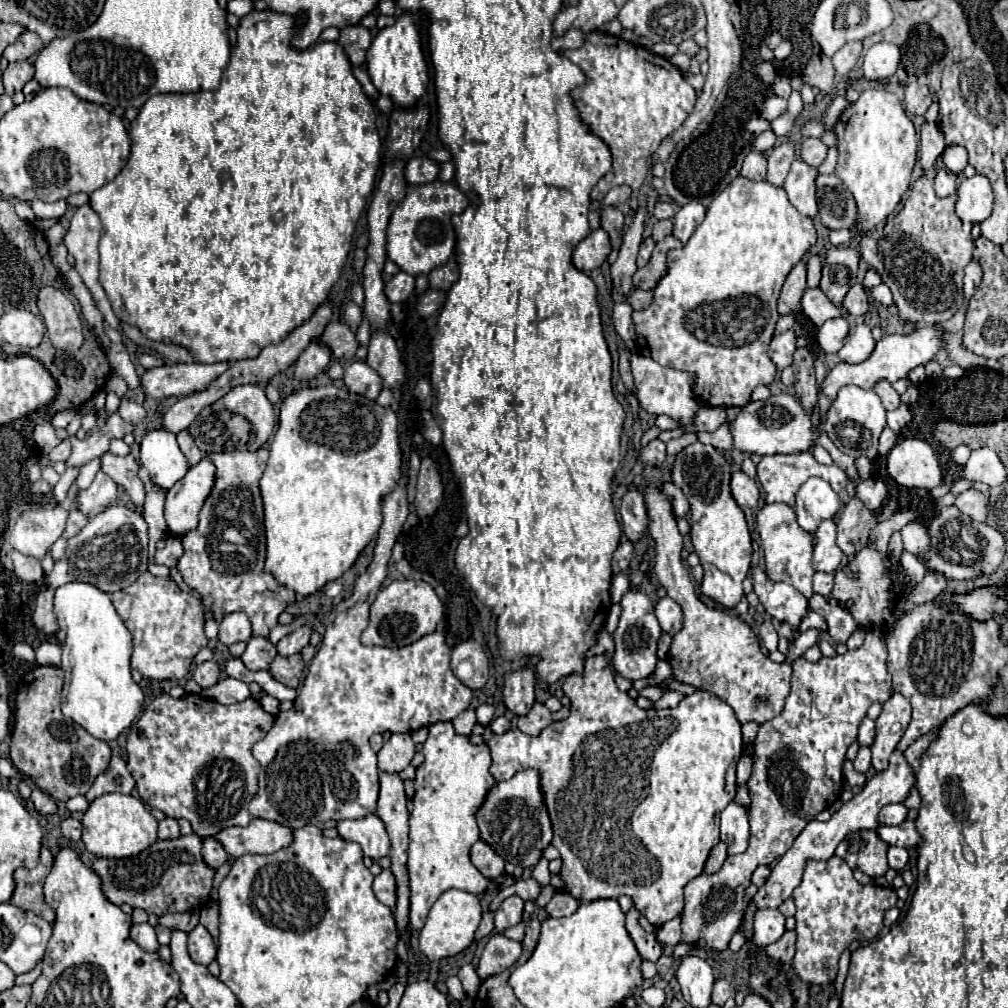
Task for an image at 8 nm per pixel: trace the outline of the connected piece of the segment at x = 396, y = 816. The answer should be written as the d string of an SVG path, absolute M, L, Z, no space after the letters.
M380 772L380 798L378 798L378 810L376 814L382 818L388 836L390 836L390 860L392 860L392 872L396 876L398 882L398 902L396 902L396 924L398 928L406 928L408 926L408 906L410 906L410 898L408 898L408 870L406 870L406 850L408 850L408 808L406 808L406 794L404 794L404 784L400 780L398 774L392 772Z

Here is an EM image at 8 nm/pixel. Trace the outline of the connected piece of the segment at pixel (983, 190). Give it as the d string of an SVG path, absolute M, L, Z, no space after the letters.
M976 174L966 178L956 192L956 216L962 222L980 224L992 214L994 194L988 178Z

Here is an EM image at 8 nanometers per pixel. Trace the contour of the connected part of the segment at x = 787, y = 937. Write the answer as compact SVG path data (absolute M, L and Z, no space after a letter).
M788 930L782 934L780 940L776 940L774 944L766 946L764 952L768 958L772 958L774 962L782 962L782 964L790 964L792 962L792 954L796 952L794 950L794 944L796 944L796 932L794 930Z

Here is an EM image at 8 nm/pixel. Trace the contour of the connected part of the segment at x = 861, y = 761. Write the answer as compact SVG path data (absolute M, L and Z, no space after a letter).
M864 746L864 748L860 748L860 752L858 752L858 756L854 758L854 770L856 772L862 772L862 774L866 774L868 770L870 770L870 748L868 746Z

